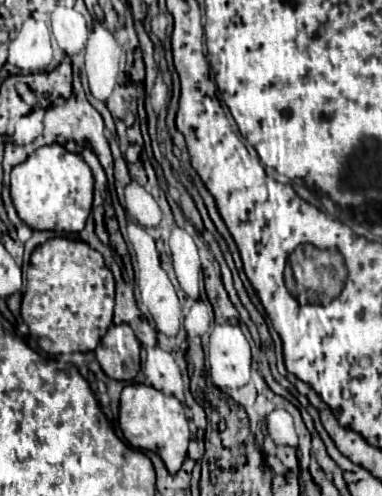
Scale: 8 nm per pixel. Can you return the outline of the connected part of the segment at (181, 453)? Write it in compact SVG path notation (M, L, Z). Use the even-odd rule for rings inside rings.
M130 383L122 389L120 397L120 415L118 425L126 437L126 441L136 449L148 449L162 457L168 473L178 473L186 459L190 429L188 419L184 415L182 403L174 395L164 395L162 391L144 385L144 383Z

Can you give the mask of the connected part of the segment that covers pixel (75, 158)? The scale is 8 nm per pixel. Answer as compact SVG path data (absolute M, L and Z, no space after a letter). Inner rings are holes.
M52 143L36 149L24 163L18 163L10 175L10 195L18 217L38 231L82 231L92 211L94 177L78 153Z

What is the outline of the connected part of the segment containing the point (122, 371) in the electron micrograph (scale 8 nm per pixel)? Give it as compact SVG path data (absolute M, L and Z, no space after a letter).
M112 325L96 347L102 371L118 381L132 381L140 371L140 341L130 325Z

